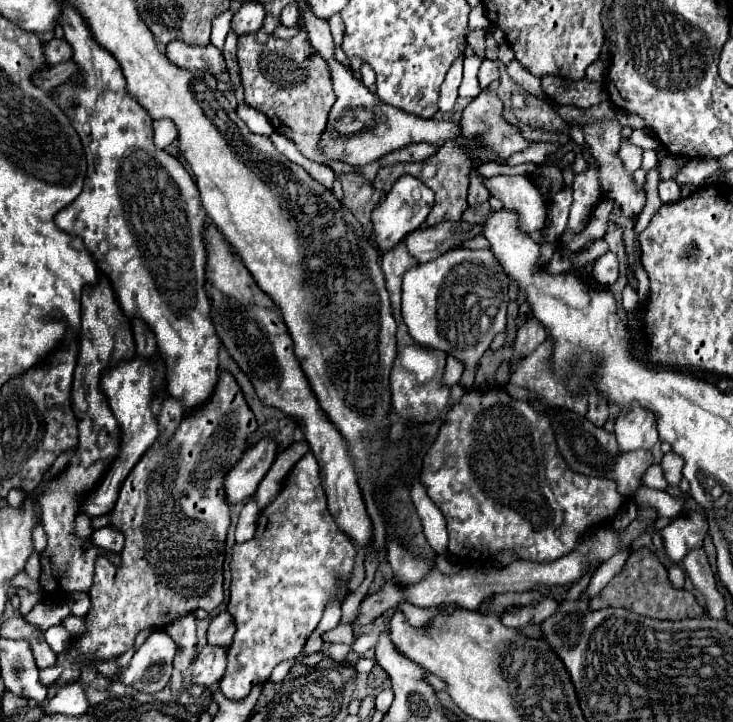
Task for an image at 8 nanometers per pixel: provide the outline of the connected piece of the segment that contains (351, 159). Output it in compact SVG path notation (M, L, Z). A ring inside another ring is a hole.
M306 10L304 28L310 36L310 44L318 50L318 54L322 58L326 58L326 62L330 66L332 86L334 86L334 94L336 94L336 102L330 110L326 130L322 132L322 138L318 140L318 146L320 146L322 154L328 160L344 160L352 168L364 168L370 162L376 162L378 158L382 158L382 156L386 156L386 154L390 154L390 152L394 152L402 146L408 146L412 142L432 142L432 144L442 146L448 138L460 140L460 144L470 154L470 150L468 150L470 146L466 144L466 140L460 132L460 126L454 124L452 120L424 120L424 118L418 118L414 114L408 114L404 110L398 110L390 104L380 102L380 98L376 94L372 94L368 88L364 88L352 76L350 68L336 60L330 26L324 20L318 20L310 10Z

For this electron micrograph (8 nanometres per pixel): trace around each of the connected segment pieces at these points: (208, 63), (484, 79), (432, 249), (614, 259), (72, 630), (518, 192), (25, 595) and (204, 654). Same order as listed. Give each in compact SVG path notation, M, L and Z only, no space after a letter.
M174 40L166 46L166 58L174 62L182 70L204 70L212 76L220 76L226 72L226 62L222 58L222 50L216 46L190 46L186 42Z
M486 58L486 60L482 62L482 66L480 66L478 80L480 80L480 88L482 88L482 90L486 90L486 88L490 86L490 82L498 80L498 66L496 66L496 62L492 62L492 60Z
M440 222L438 226L420 226L418 230L406 234L402 242L408 254L414 256L420 264L424 264L438 258L442 252L450 250L454 244L460 244L464 238L478 234L478 228L474 228L466 236L454 236L452 234L454 226L462 226L462 224L464 222Z
M606 252L604 256L600 256L594 264L594 272L592 272L594 280L602 286L614 284L618 278L618 256L614 252Z
M72 615L66 616L60 626L63 626L69 633L74 636L80 636L86 632L86 625L84 622L84 617L75 617Z
M494 176L486 178L486 188L492 196L504 202L504 208L518 210L522 230L538 232L546 228L550 202L542 188L530 176Z
M18 588L18 592L16 592L16 594L20 596L20 602L22 602L22 606L20 606L20 612L22 612L22 614L28 614L28 612L32 610L32 606L40 600L40 596L38 596L38 594L28 592L26 588Z
M206 644L196 658L196 666L192 670L192 680L194 680L194 684L208 688L208 686L220 682L224 670L226 670L226 650L222 650L222 646Z

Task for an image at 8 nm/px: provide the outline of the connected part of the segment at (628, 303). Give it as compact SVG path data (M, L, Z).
M626 284L622 292L623 308L628 313L633 312L638 304L638 300L637 291L631 285Z

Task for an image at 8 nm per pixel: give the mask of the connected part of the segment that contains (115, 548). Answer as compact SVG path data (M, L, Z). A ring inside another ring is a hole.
M110 526L92 532L90 540L94 542L94 546L104 548L104 550L108 550L108 552L120 552L122 546L124 546L124 536L122 536L118 530L110 528Z

